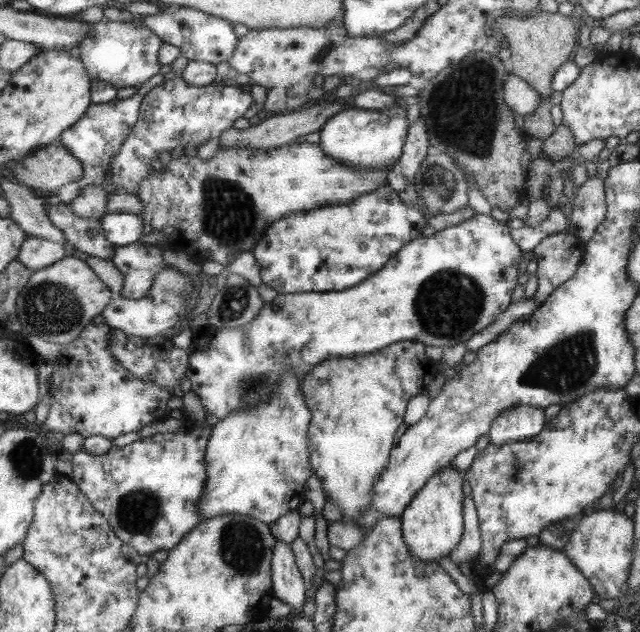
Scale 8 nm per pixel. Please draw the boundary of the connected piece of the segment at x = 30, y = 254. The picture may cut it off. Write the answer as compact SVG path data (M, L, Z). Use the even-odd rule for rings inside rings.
M28 235L23 244L18 261L31 271L45 269L67 257L67 249L60 243Z

